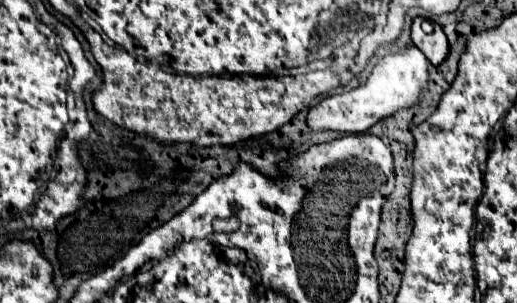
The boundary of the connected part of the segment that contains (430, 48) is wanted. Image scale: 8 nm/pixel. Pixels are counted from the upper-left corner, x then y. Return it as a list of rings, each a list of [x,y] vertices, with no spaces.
[[[421,18],[413,20],[413,28],[411,28],[411,38],[413,44],[425,54],[425,58],[437,66],[445,60],[445,56],[449,54],[449,44],[447,44],[447,36],[443,34],[439,24],[433,24],[433,32],[425,34],[421,30]]]

